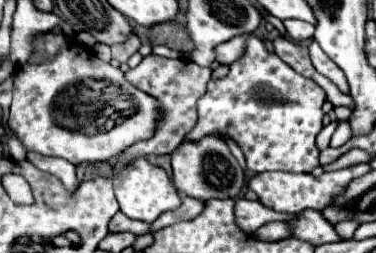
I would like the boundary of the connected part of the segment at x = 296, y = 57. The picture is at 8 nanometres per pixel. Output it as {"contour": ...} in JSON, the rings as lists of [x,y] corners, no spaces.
{"contour":[[[279,36],[279,38],[273,42],[273,46],[275,46],[275,54],[277,54],[285,64],[289,64],[289,66],[291,66],[295,72],[299,72],[301,76],[311,78],[313,82],[317,82],[317,84],[325,90],[325,94],[329,96],[329,100],[335,102],[335,84],[333,84],[329,78],[321,76],[321,74],[313,68],[311,58],[309,58],[309,52],[307,52],[307,48],[305,48],[303,44],[297,44],[297,42],[293,42],[291,38],[281,38],[281,36]]]}

